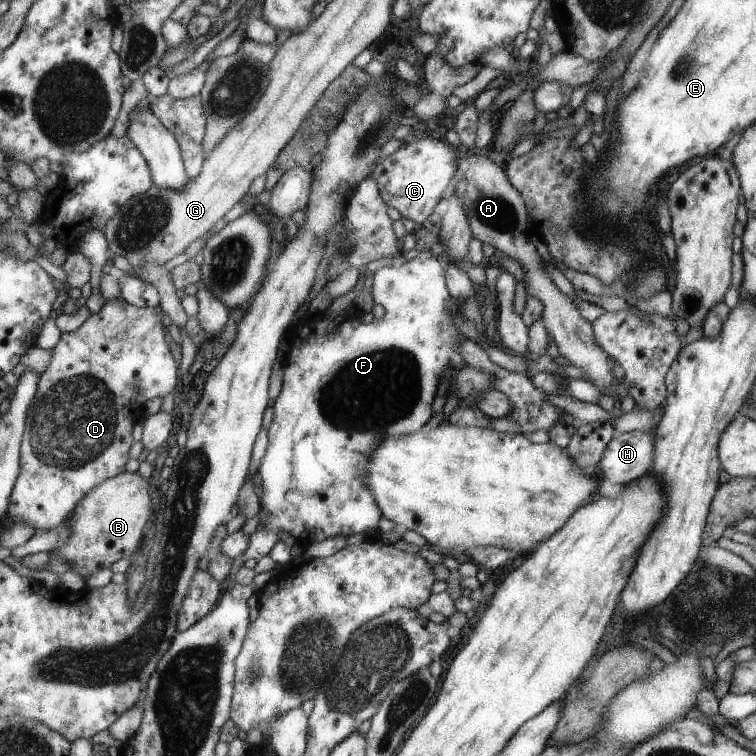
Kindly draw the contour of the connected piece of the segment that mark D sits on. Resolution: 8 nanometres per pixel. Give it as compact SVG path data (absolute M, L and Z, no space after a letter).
M121 298L109 299L76 330L61 333L29 401L18 450L18 475L3 518L36 530L57 527L86 492L125 470L127 450L133 444L131 426L135 414L149 398L171 392L175 382L177 366L165 344L159 305L136 307Z

